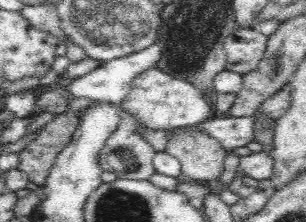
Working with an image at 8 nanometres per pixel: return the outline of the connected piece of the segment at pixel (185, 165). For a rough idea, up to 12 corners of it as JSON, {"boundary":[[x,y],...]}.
{"boundary":[[175,130],[166,152],[192,181],[218,180],[227,150],[207,133]]}

